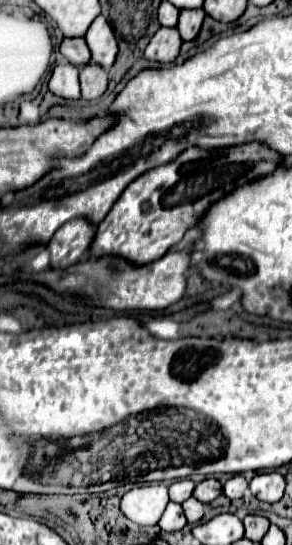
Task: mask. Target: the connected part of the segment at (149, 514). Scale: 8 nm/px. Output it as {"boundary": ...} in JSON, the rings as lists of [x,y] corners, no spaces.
{"boundary":[[[168,483],[134,485],[120,501],[122,513],[138,525],[156,525],[168,505]]]}

